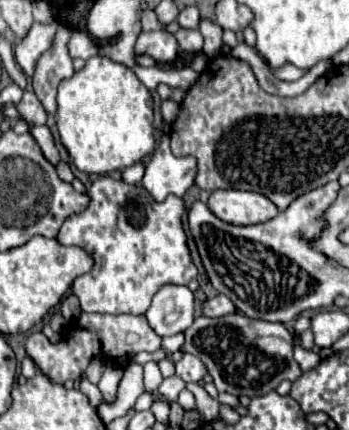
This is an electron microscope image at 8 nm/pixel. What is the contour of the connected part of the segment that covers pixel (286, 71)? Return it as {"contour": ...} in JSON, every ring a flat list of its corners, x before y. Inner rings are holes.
{"contour":[[286,63,286,65,280,67,280,69,272,69,272,67,270,67,270,71,272,71,278,79,282,79,282,81,296,81,296,79,300,79,300,77,306,73,304,69,298,69,298,67,290,65,290,63]]}

